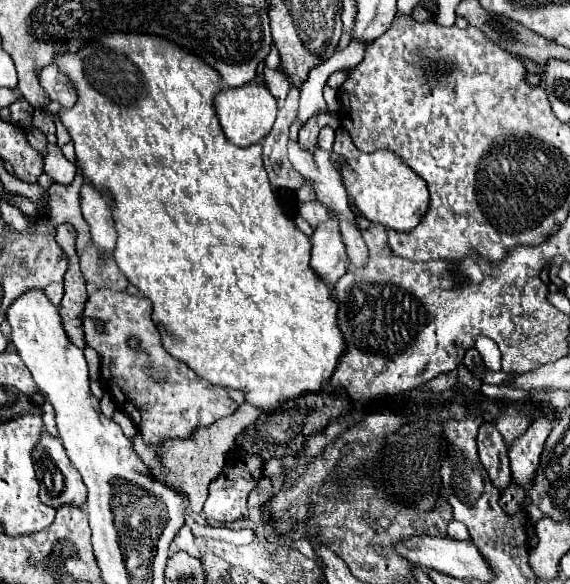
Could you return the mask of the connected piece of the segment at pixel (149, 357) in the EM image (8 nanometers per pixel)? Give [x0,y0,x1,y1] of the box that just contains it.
[83,290,237,448]

